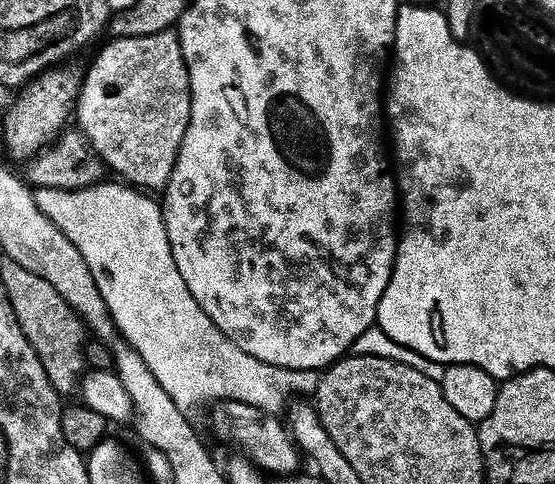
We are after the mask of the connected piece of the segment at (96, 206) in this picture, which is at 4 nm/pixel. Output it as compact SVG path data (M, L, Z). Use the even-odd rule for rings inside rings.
M100 181L94 187L81 187L78 191L41 187L35 191L35 200L41 213L45 213L45 217L49 217L49 221L53 221L53 225L57 225L57 229L61 229L61 233L65 233L73 245L77 245L81 257L85 257L85 265L89 265L89 273L93 273L93 281L97 281L101 297L105 297L105 305L113 317L116 332L142 357L145 365L149 365L153 377L157 377L161 386L176 397L184 395L191 399L194 395L216 395L216 400L235 399L255 406L264 413L282 412L288 406L287 398L294 391L314 392L316 372L290 371L287 367L257 361L257 357L249 357L249 353L230 343L215 328L201 305L193 301L193 293L189 293L185 281L181 281L181 273L177 273L162 206L156 200L154 203L151 200L154 198L142 190L119 181L107 182Z

